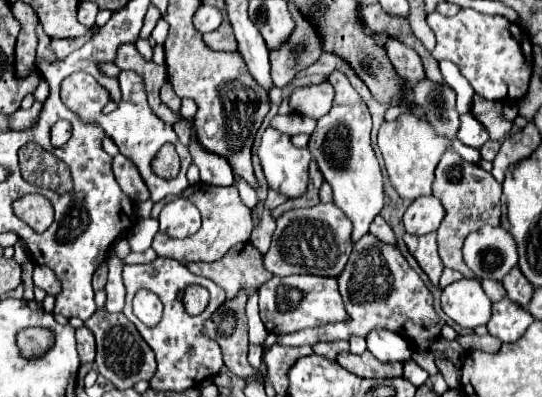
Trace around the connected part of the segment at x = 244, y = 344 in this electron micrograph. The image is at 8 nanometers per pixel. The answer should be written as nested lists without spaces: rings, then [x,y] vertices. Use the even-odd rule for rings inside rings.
[[[238,293],[226,301],[204,325],[206,335],[218,341],[224,353],[226,367],[240,379],[252,377],[258,381],[258,371],[248,363],[248,325],[246,325],[246,293]]]

